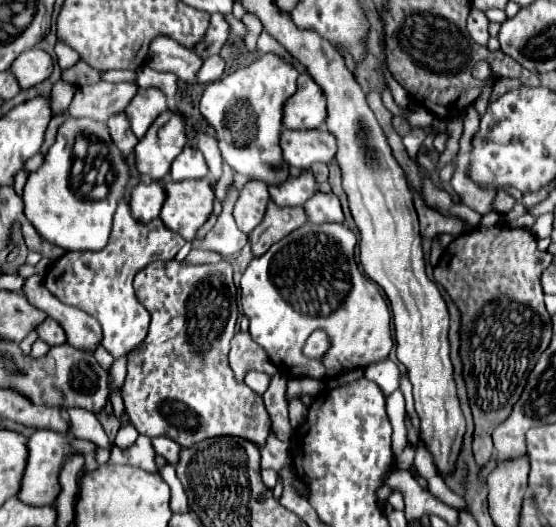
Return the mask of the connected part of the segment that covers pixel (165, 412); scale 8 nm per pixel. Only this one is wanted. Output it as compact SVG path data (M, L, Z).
M177 259L155 261L135 275L133 287L139 303L151 313L149 335L127 355L127 377L121 387L125 411L135 429L149 437L165 435L181 447L191 447L217 435L245 437L263 447L271 425L263 399L247 385L235 383L227 363L229 341L235 335L237 323L237 287L233 283L231 263L189 265Z

